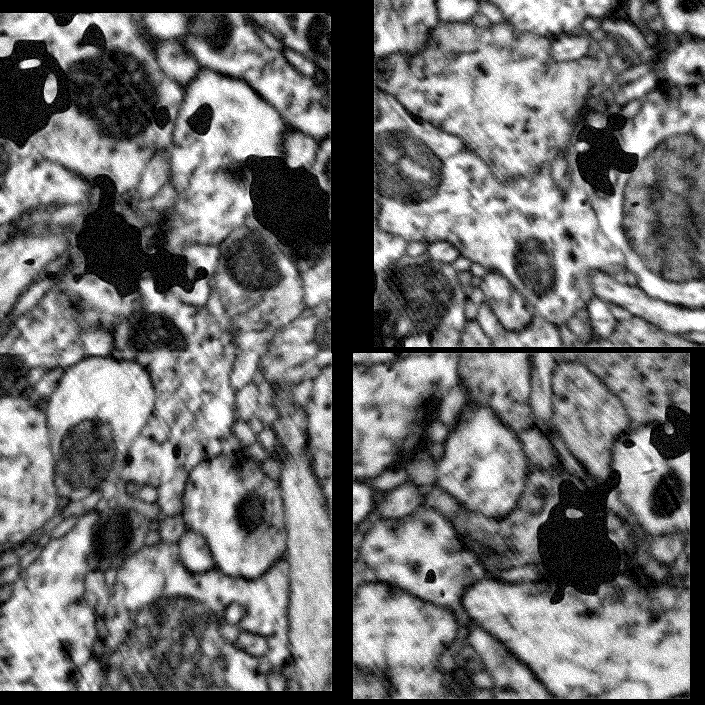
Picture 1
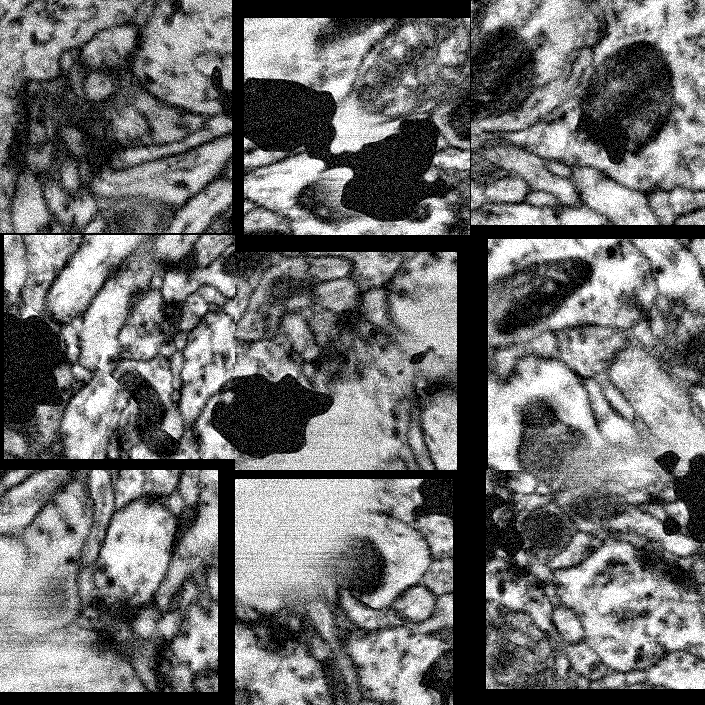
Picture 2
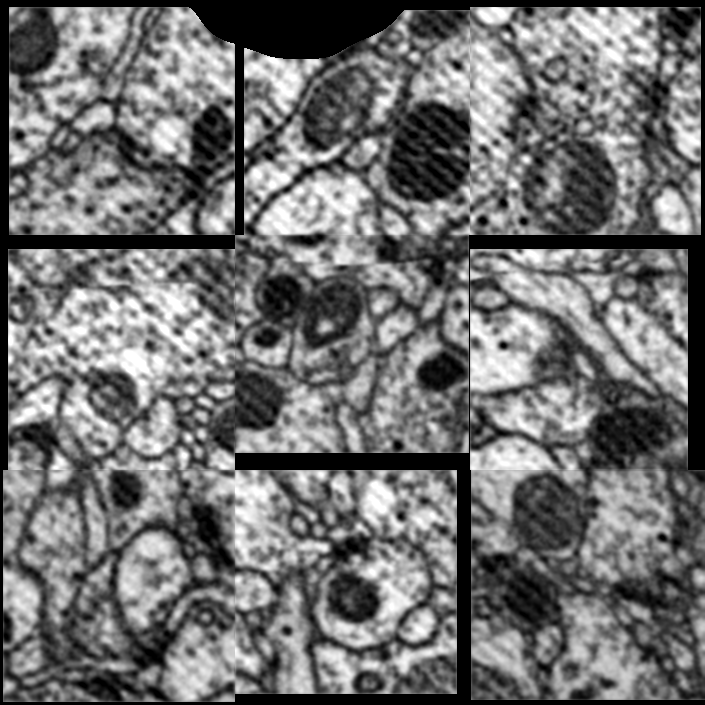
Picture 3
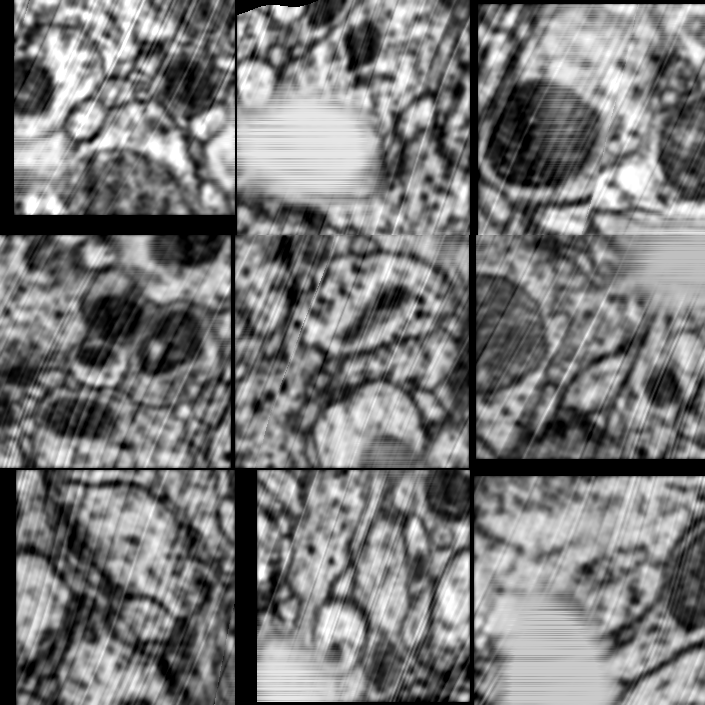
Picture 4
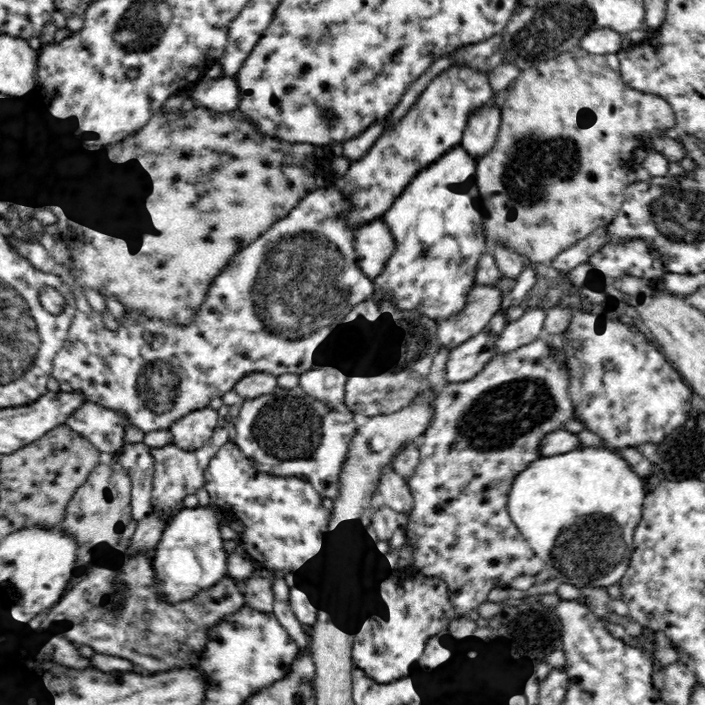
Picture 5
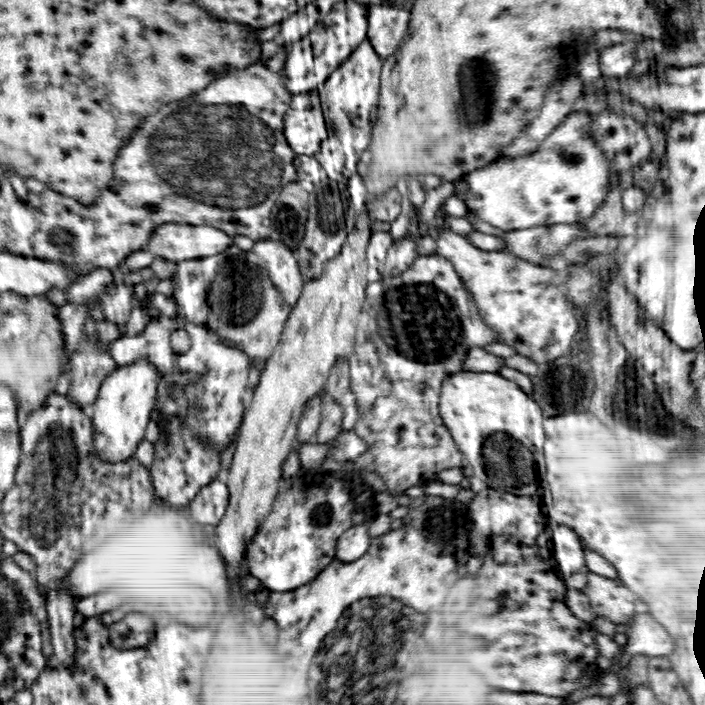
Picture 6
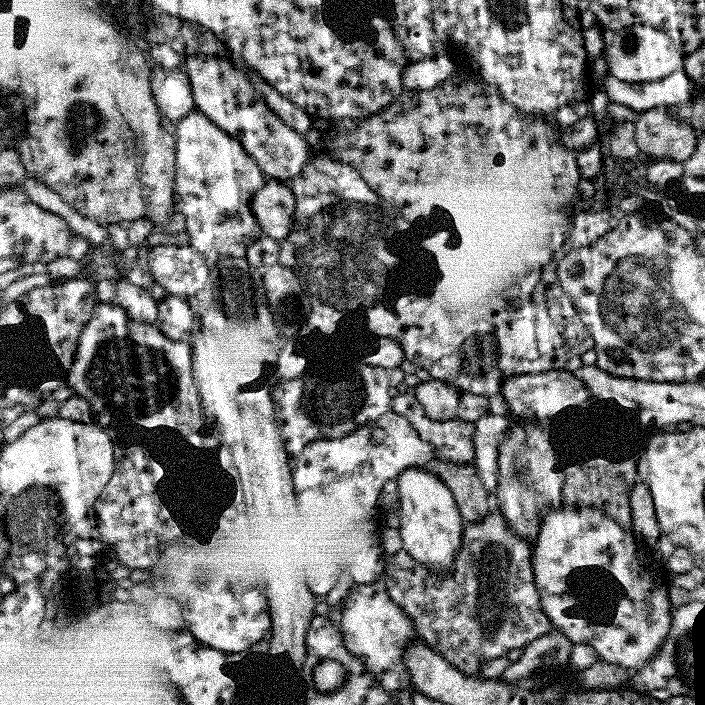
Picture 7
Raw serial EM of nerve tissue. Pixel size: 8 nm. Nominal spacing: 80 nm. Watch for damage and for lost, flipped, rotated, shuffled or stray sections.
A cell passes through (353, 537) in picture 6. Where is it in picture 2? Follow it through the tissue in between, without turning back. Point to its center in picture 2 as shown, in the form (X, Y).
(417, 605)

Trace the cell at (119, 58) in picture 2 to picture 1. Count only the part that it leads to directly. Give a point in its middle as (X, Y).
(453, 7)

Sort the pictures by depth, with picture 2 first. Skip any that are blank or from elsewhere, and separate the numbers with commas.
2, 4, 3, 1, 5, 7, 6

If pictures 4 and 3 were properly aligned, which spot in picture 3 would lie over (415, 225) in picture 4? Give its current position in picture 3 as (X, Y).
(80, 224)

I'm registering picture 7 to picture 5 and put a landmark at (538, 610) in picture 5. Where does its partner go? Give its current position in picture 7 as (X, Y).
(70, 574)

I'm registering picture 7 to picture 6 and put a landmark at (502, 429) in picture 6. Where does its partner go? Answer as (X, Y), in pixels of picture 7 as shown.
(39, 486)

